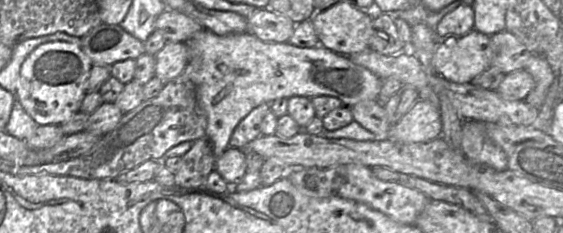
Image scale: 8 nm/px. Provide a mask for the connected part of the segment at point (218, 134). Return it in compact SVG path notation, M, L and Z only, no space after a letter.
M202 29L200 32L195 34L193 37L188 39L185 42L188 45L190 51L190 63L193 66L193 73L191 74L191 80L195 84L196 87L196 97L197 102L205 113L207 118L207 128L206 128L206 137L211 143L213 154L215 158L218 158L222 155L222 153L229 147L230 137L236 128L236 126L240 123L242 119L244 119L253 109L258 107L261 104L270 104L276 99L286 98L289 99L294 96L307 97L312 99L318 96L331 96L338 98L343 106L351 108L355 104L362 101L378 101L379 93L382 87L382 80L374 75L368 69L354 64L347 56L335 53L329 49L324 48L323 46L316 46L314 48L300 48L296 47L290 43L269 43L264 42L257 38L256 36L250 34L249 32L242 34L228 34L224 36L219 36L211 31Z

